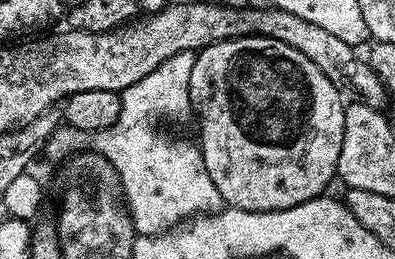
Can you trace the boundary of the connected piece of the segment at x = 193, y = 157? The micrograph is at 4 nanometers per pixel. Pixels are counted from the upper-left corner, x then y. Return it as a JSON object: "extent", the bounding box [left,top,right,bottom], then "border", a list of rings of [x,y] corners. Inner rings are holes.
{"extent":[43,52,225,238],"border":[[[179,52],[174,54],[162,66],[156,70],[150,70],[142,82],[134,82],[134,86],[127,88],[120,97],[122,110],[118,116],[118,122],[101,132],[80,132],[77,128],[61,126],[55,128],[52,136],[44,143],[43,159],[48,159],[52,164],[60,164],[64,156],[71,152],[80,152],[83,148],[89,148],[97,152],[97,157],[108,161],[115,175],[120,176],[124,183],[123,199],[126,201],[126,211],[132,218],[132,225],[137,233],[144,238],[155,238],[201,214],[215,214],[225,207],[222,194],[218,194],[218,186],[214,186],[210,178],[210,170],[206,170],[204,156],[199,147],[188,140],[179,140],[168,132],[156,132],[160,120],[184,120],[192,112],[192,99],[190,98],[190,70],[194,70],[196,52]]]}

